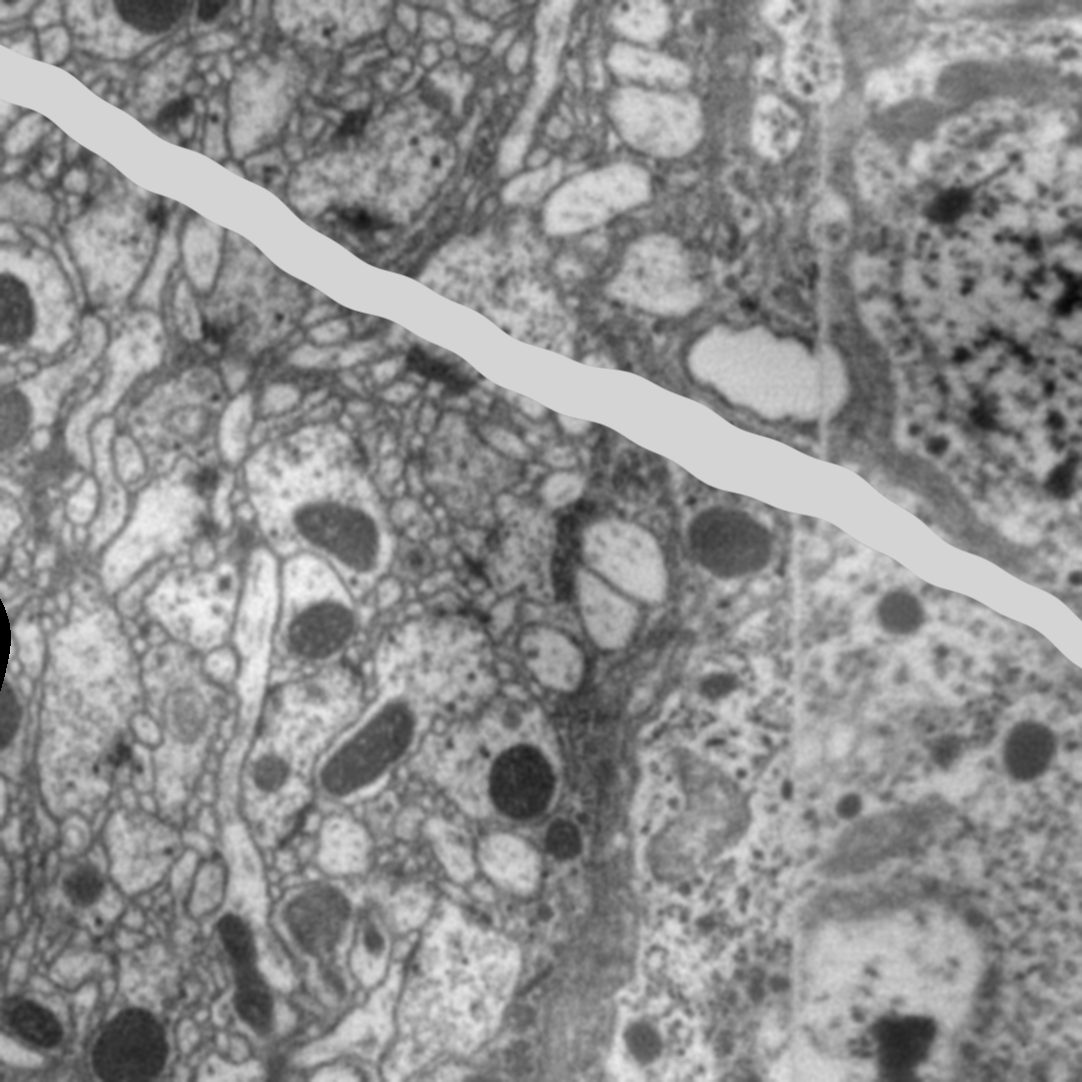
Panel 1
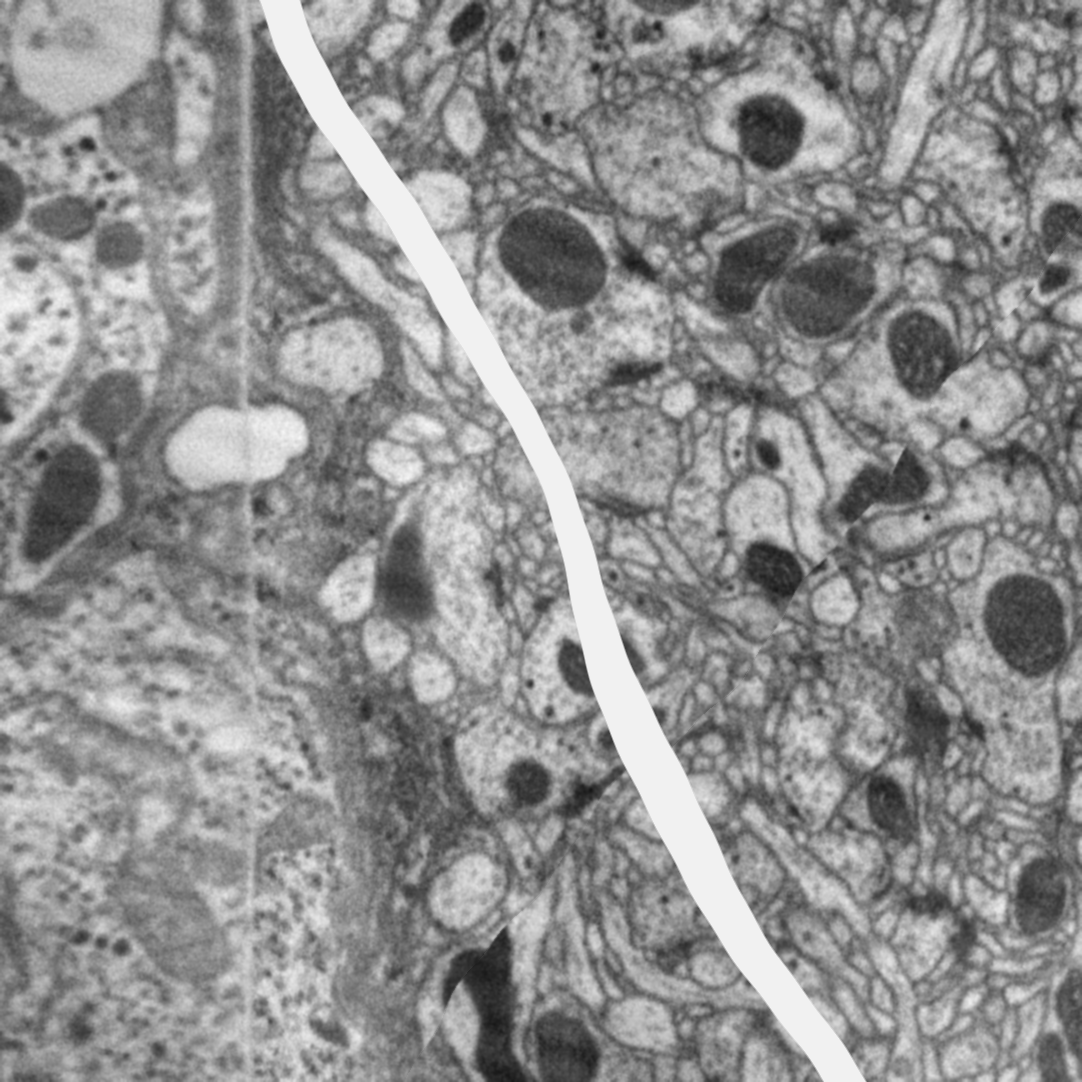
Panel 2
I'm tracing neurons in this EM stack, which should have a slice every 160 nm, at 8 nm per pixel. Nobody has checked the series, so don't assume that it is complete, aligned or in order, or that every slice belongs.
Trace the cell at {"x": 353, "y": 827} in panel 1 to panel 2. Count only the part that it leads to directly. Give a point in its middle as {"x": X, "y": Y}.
{"x": 702, "y": 796}

